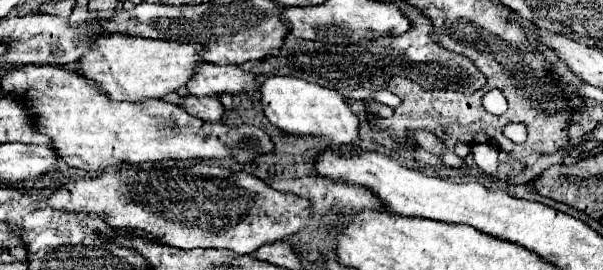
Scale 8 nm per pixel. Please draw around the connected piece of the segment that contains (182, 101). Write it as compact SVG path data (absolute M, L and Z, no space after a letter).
M173 92L173 94L167 94L165 100L171 102L171 104L177 104L181 108L185 108L185 112L189 112L191 116L197 116L197 118L201 118L205 122L219 122L221 114L225 112L225 108L221 106L221 102L219 102L217 96L199 98L199 96L193 96L193 94L179 96L177 92Z

